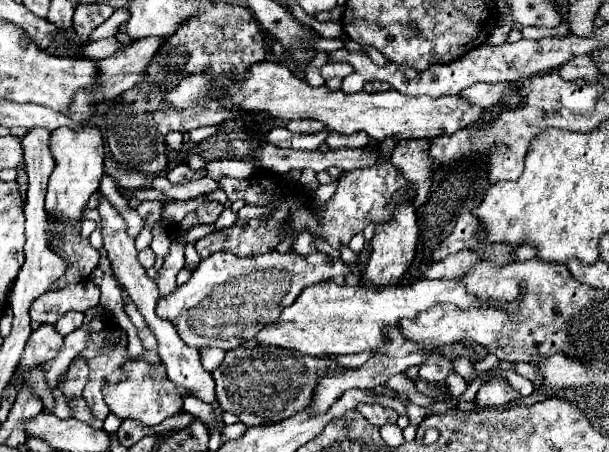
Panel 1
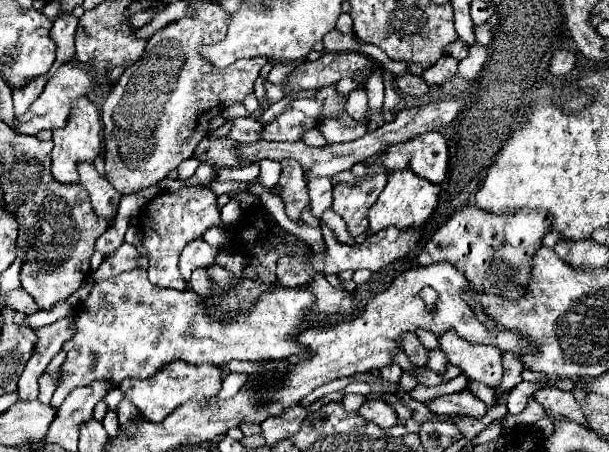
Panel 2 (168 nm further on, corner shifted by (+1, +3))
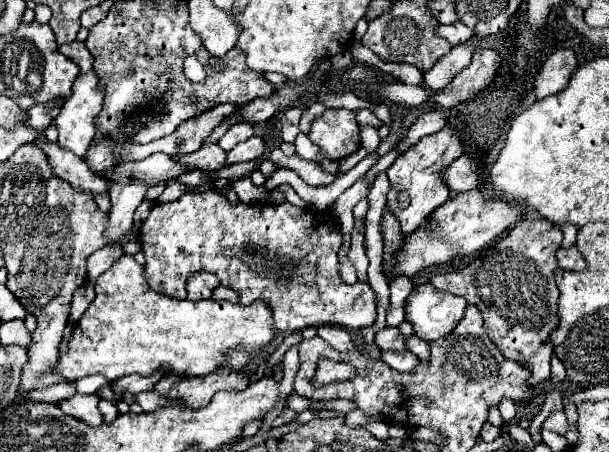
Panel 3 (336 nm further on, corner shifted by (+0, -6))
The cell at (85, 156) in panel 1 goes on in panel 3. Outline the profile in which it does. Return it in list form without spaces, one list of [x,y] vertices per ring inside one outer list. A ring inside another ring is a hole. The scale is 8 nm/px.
[[[90,70],[88,74],[80,74],[72,86],[72,96],[62,104],[60,114],[54,118],[54,124],[58,126],[58,144],[70,152],[74,152],[76,156],[84,156],[88,146],[92,144],[92,138],[96,134],[96,126],[94,126],[94,118],[98,116],[98,112],[102,110],[102,98],[104,92],[100,90],[100,82],[94,70]]]

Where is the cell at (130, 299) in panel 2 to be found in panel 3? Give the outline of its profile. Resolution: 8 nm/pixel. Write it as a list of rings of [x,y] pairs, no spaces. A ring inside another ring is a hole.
[[[122,256],[116,260],[110,270],[106,270],[96,280],[96,298],[76,322],[72,336],[68,340],[68,350],[60,354],[54,372],[64,380],[78,380],[90,374],[104,374],[108,380],[116,380],[128,374],[148,376],[156,370],[180,372],[186,376],[204,376],[218,366],[230,364],[232,368],[244,368],[252,358],[256,358],[262,348],[274,338],[276,330],[272,328],[272,312],[264,300],[256,300],[248,306],[216,302],[216,300],[178,300],[156,294],[144,278],[144,266],[138,264],[132,256]]]

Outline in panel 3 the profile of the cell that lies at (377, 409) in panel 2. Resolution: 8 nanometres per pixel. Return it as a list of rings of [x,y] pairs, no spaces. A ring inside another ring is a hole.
[[[352,410],[352,412],[348,412],[348,414],[344,416],[344,422],[346,422],[346,426],[360,428],[360,426],[364,426],[364,424],[372,422],[372,418],[366,418],[362,410]]]

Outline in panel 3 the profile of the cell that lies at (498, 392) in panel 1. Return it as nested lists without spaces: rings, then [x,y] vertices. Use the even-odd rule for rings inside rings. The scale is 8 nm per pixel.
[[[522,220],[496,242],[496,248],[484,250],[470,266],[452,272],[436,270],[430,276],[434,288],[462,296],[482,312],[486,334],[500,346],[508,360],[516,360],[530,368],[532,386],[550,378],[550,358],[554,354],[550,332],[556,330],[560,296],[554,270],[558,268],[556,250],[560,244],[562,232],[556,224],[548,220]]]

